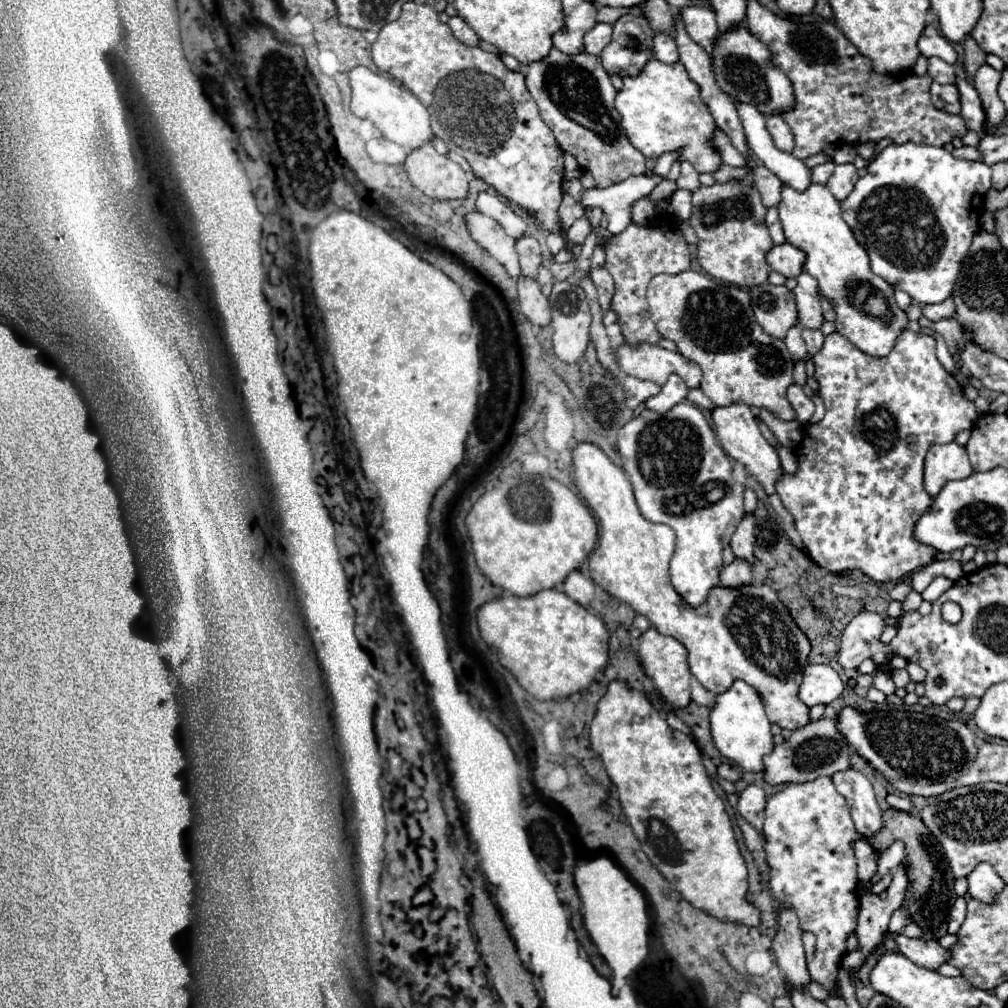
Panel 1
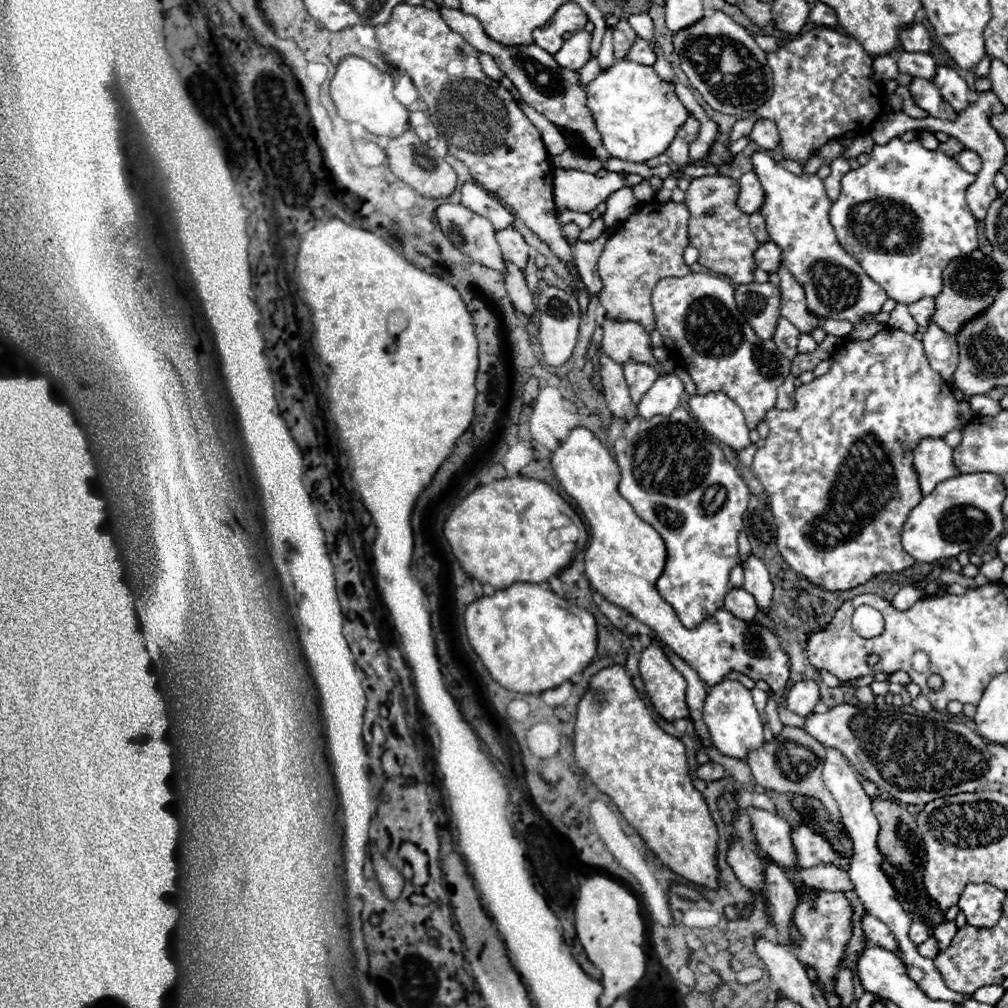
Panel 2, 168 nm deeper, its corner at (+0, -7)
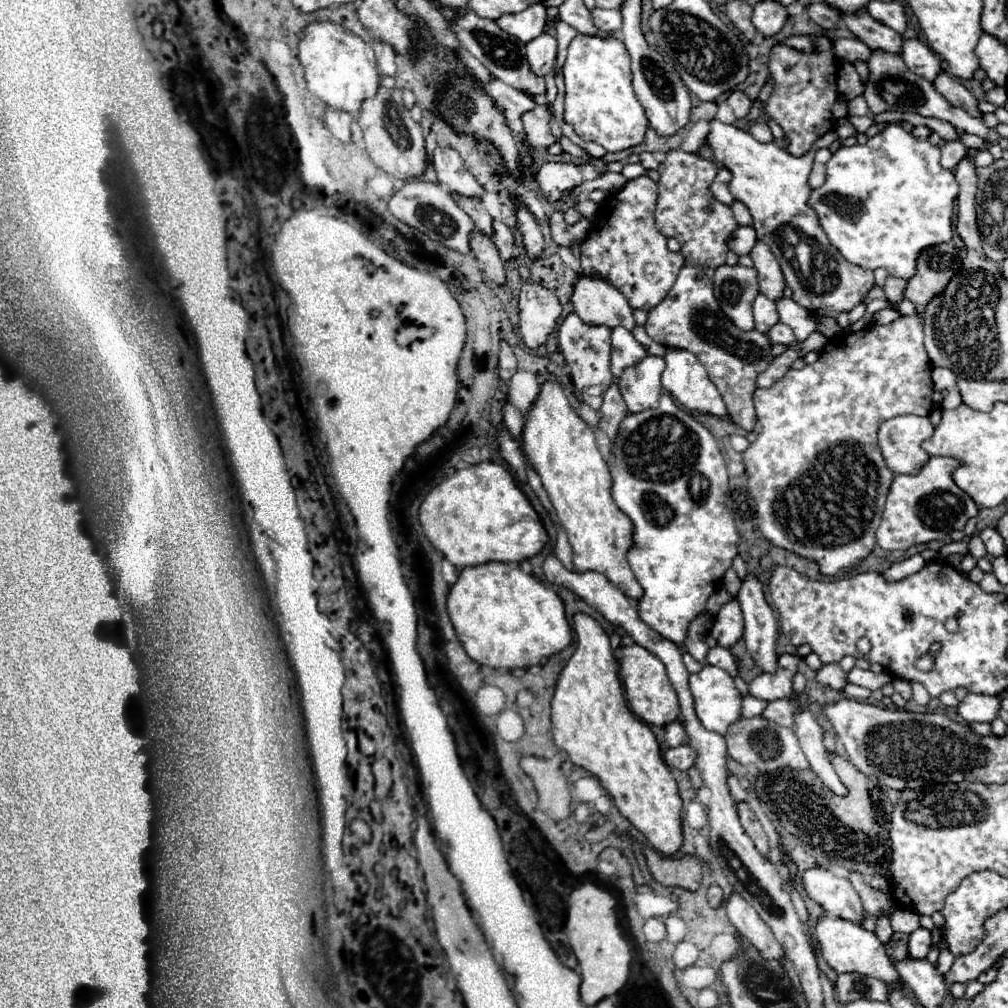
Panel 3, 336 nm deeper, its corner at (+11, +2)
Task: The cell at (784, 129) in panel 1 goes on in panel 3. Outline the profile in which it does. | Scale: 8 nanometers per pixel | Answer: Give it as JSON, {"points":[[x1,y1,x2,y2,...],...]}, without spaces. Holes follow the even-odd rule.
{"points":[[733,90,733,92,729,94,727,104,733,108,733,112,735,112,735,116,737,116,739,120,745,118,745,116,749,114,749,110,751,110,751,98,749,98,747,94,739,92,739,90]]}

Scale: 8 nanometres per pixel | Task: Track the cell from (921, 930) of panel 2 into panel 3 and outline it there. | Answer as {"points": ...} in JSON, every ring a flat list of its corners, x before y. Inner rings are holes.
{"points":[[895,908,895,912,891,914,891,924,893,924,893,930,911,934,913,930,919,928,919,916,909,908]]}

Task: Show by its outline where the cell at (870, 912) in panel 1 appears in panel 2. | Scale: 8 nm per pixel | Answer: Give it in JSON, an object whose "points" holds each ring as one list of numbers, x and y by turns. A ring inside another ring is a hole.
{"points":[[842,967,838,971,838,983,836,983,836,993,842,999,842,1005,850,1005,854,1001,854,985,852,985,852,969]]}

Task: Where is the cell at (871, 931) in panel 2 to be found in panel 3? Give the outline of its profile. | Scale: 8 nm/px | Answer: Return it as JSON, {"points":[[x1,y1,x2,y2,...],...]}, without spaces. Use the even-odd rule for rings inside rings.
{"points":[[815,866,803,872,801,876,805,892,821,904,823,912,833,918,845,918,855,924,865,916,865,908,861,904,859,894,855,892,849,878,835,876,831,870,823,866]]}

